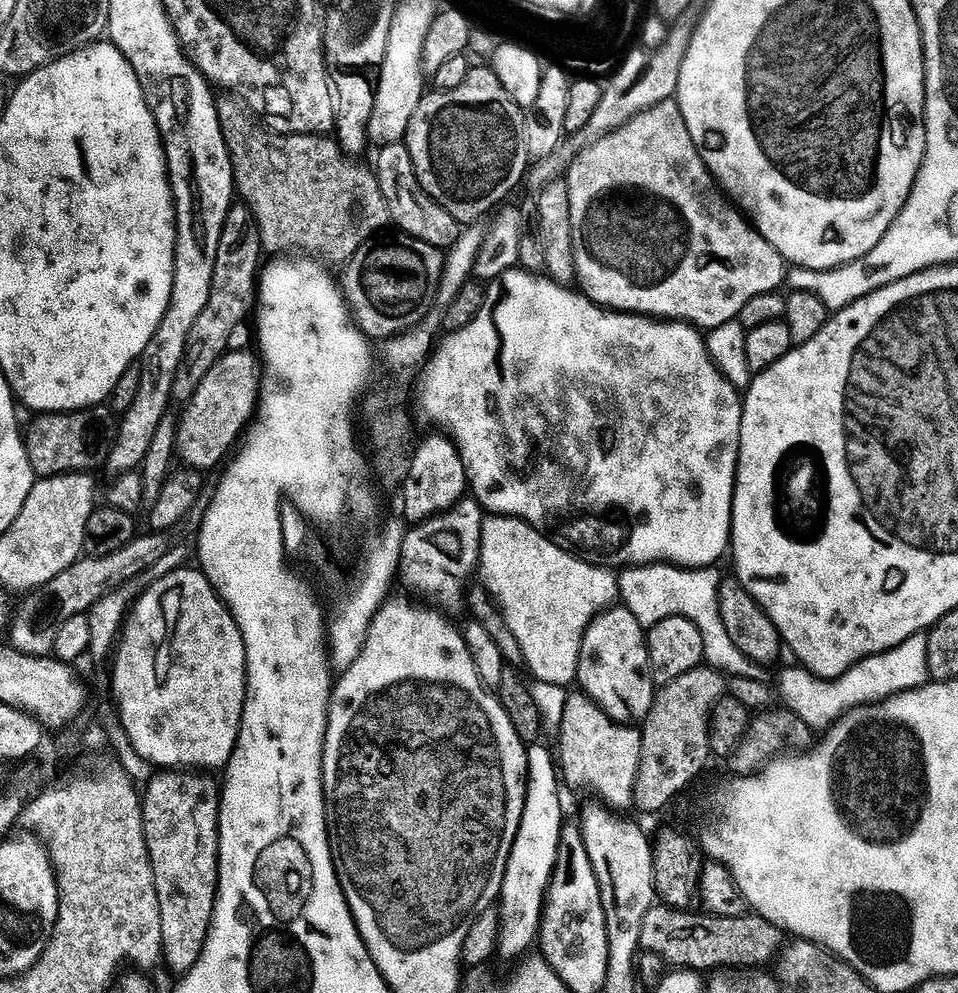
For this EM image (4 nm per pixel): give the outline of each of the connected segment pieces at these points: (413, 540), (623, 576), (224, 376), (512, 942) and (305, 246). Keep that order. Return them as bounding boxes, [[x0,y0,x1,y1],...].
[[398,498,486,614],[619,562,773,684],[176,350,262,474],[499,742,565,961],[216,94,380,266]]

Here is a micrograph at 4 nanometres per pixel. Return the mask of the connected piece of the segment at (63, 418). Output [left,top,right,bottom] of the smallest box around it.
[26,406,120,477]

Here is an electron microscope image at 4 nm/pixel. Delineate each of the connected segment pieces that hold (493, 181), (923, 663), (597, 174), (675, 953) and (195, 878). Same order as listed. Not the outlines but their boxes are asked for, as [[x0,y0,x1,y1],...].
[[406,66,529,226],[776,634,929,732],[566,99,790,330],[640,906,785,974],[142,770,221,974]]

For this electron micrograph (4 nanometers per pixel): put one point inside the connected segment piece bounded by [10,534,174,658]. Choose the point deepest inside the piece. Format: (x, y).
(38, 620)

